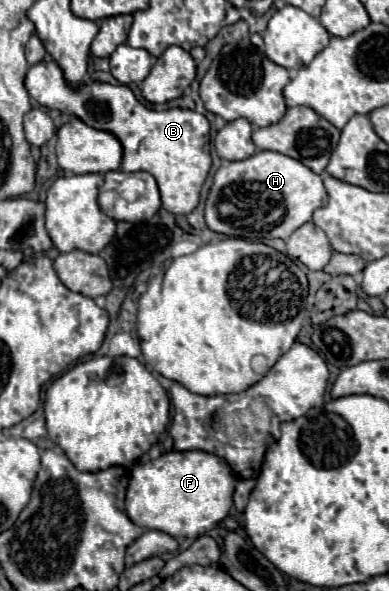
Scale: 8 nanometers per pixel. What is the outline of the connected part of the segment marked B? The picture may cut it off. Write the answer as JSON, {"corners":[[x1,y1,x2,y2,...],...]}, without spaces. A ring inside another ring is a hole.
{"corners":[[42,60,28,68,24,78,24,86,28,94,42,106,62,110,66,114,74,114,92,128,112,132,124,148,122,170,150,172,160,188,162,208,172,214,190,214,200,202,200,190,208,178,212,168,210,158,210,126,208,120,192,110,172,108,172,110,150,110,142,106,128,86,112,86,92,82,88,86,80,86,72,90,64,78,62,70,54,60]]}

